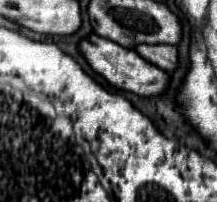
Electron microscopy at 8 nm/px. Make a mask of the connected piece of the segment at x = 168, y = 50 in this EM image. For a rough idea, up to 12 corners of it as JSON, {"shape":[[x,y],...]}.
{"shape":[[138,45],[136,53],[168,73],[178,67],[172,45]]}

